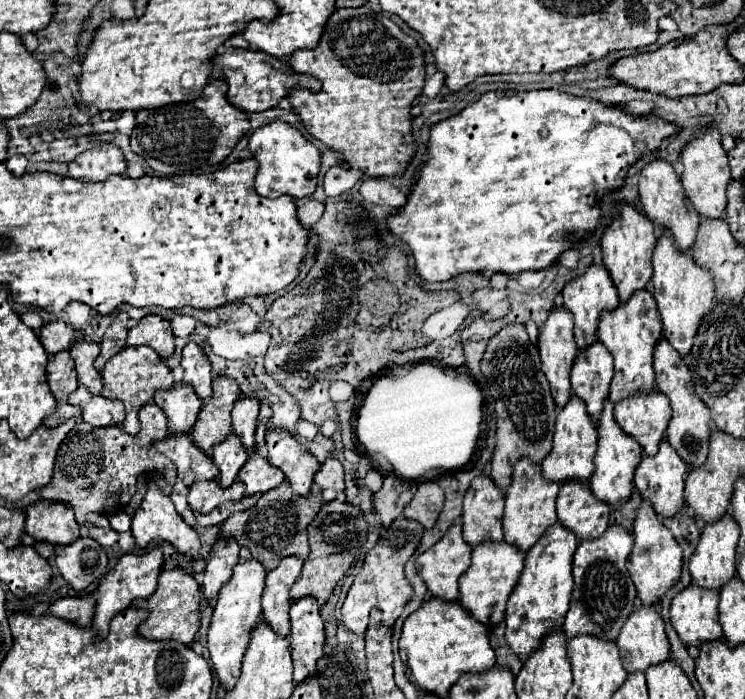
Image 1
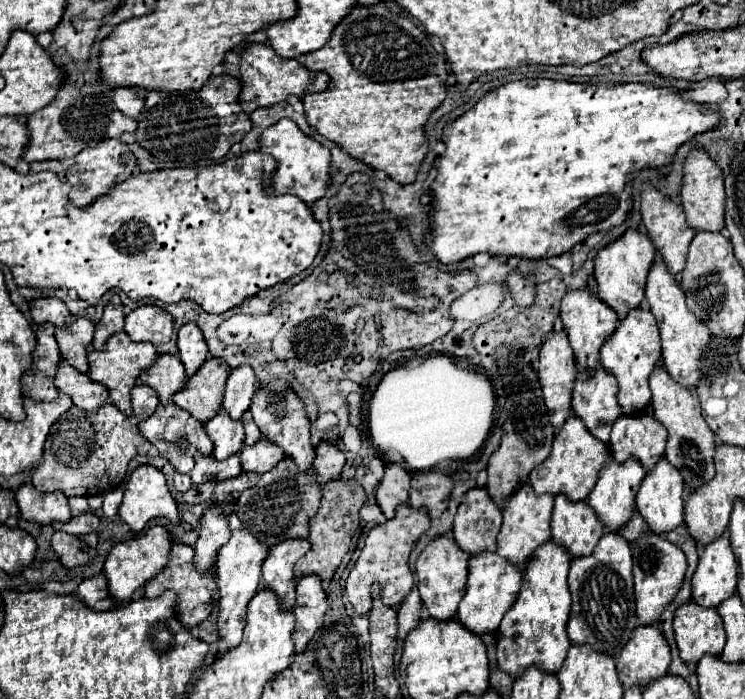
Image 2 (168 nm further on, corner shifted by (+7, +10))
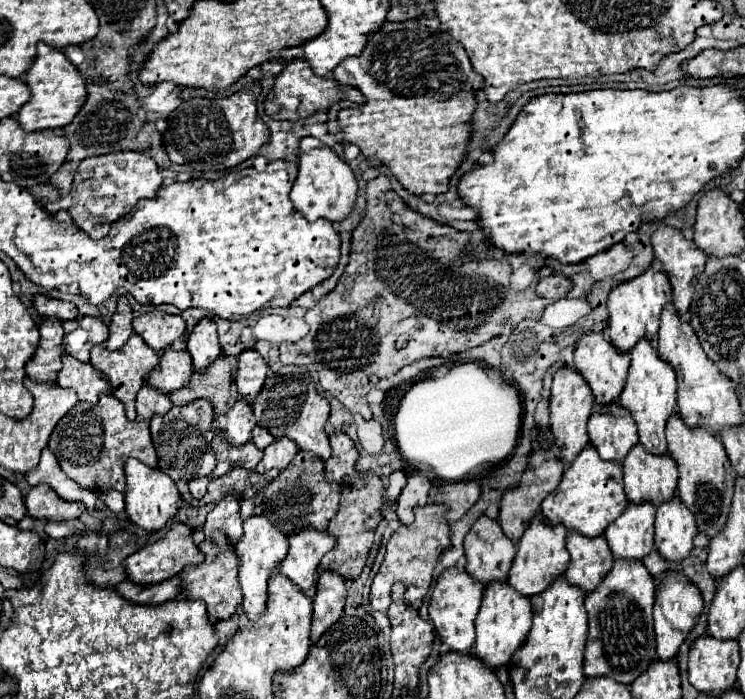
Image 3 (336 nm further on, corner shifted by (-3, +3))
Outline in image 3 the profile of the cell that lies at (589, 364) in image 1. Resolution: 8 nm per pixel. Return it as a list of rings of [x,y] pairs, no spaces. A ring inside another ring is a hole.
[[[619,402],[595,406],[589,418],[589,438],[603,460],[615,462],[623,462],[629,448],[639,442],[635,420]]]

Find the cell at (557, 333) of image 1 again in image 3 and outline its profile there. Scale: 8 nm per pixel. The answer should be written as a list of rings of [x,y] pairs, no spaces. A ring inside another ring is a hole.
[[[569,366],[557,368],[551,386],[551,428],[555,434],[555,442],[561,448],[561,460],[565,464],[569,464],[589,444],[587,420],[591,416],[591,408],[593,408],[593,392],[587,380],[583,380],[583,376],[579,376],[575,368]]]

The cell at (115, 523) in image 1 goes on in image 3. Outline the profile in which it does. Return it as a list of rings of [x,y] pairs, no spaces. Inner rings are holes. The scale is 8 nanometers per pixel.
[[[103,492],[99,494],[99,498],[107,504],[107,508],[115,514],[123,512],[125,510],[125,496],[121,492]]]

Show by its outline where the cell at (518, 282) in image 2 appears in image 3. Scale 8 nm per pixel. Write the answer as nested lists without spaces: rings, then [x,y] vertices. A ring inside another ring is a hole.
[[[547,276],[537,282],[537,294],[545,300],[557,300],[567,294],[571,288],[571,280],[565,276]]]

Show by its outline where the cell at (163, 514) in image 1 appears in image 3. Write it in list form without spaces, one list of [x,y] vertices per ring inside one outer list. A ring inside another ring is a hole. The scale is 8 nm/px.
[[[131,458],[125,464],[125,478],[127,478],[127,488],[125,488],[127,516],[143,530],[149,530],[149,532],[161,530],[179,510],[179,492],[177,492],[175,482],[163,472],[159,472],[157,468],[149,468],[135,458]]]

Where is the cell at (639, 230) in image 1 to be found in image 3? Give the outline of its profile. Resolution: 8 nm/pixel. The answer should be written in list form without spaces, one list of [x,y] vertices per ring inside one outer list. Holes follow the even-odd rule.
[[[649,266],[643,274],[621,282],[617,288],[609,292],[609,298],[607,298],[607,306],[609,306],[609,324],[605,328],[607,340],[611,340],[623,352],[629,352],[643,336],[653,340],[659,330],[661,310],[673,302],[671,292],[673,290],[671,290],[669,278],[661,268],[655,268],[655,266]]]

